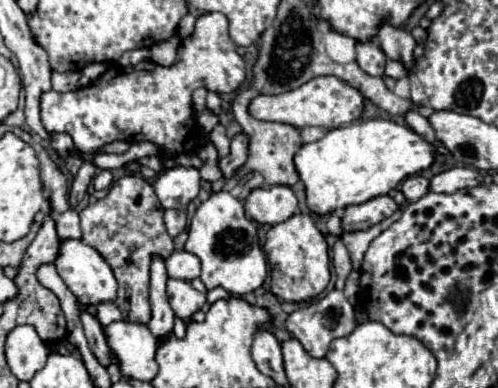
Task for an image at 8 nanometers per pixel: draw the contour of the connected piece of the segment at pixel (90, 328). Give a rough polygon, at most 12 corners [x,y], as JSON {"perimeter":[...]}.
{"perimeter":[[82,305],[88,347],[102,367],[110,363],[106,337]]}

